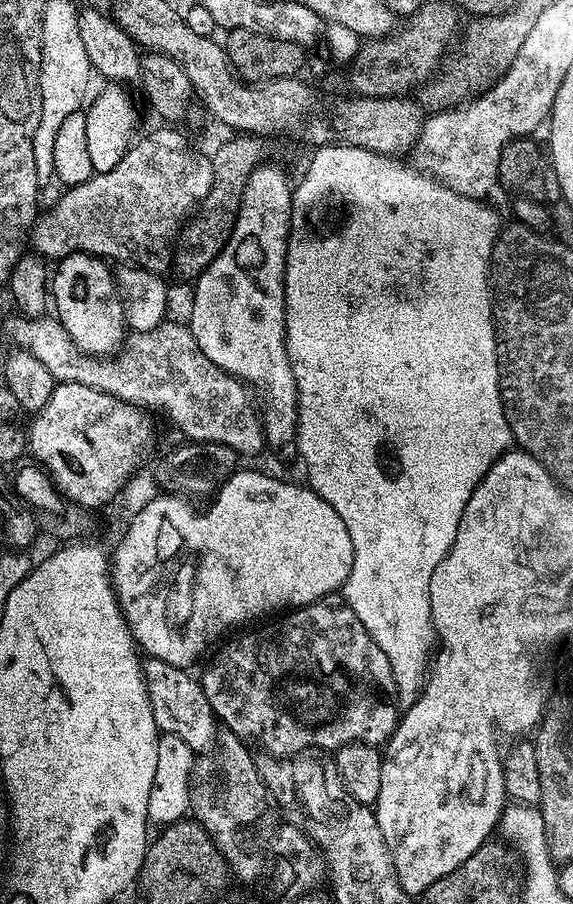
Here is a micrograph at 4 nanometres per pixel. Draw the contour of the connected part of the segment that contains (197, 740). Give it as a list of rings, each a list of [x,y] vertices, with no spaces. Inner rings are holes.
[[[149,659],[147,663],[143,665],[142,675],[146,681],[148,705],[154,714],[157,729],[161,733],[180,738],[185,749],[203,753],[214,742],[214,715],[202,686],[195,681],[191,671],[170,666],[161,660]]]

